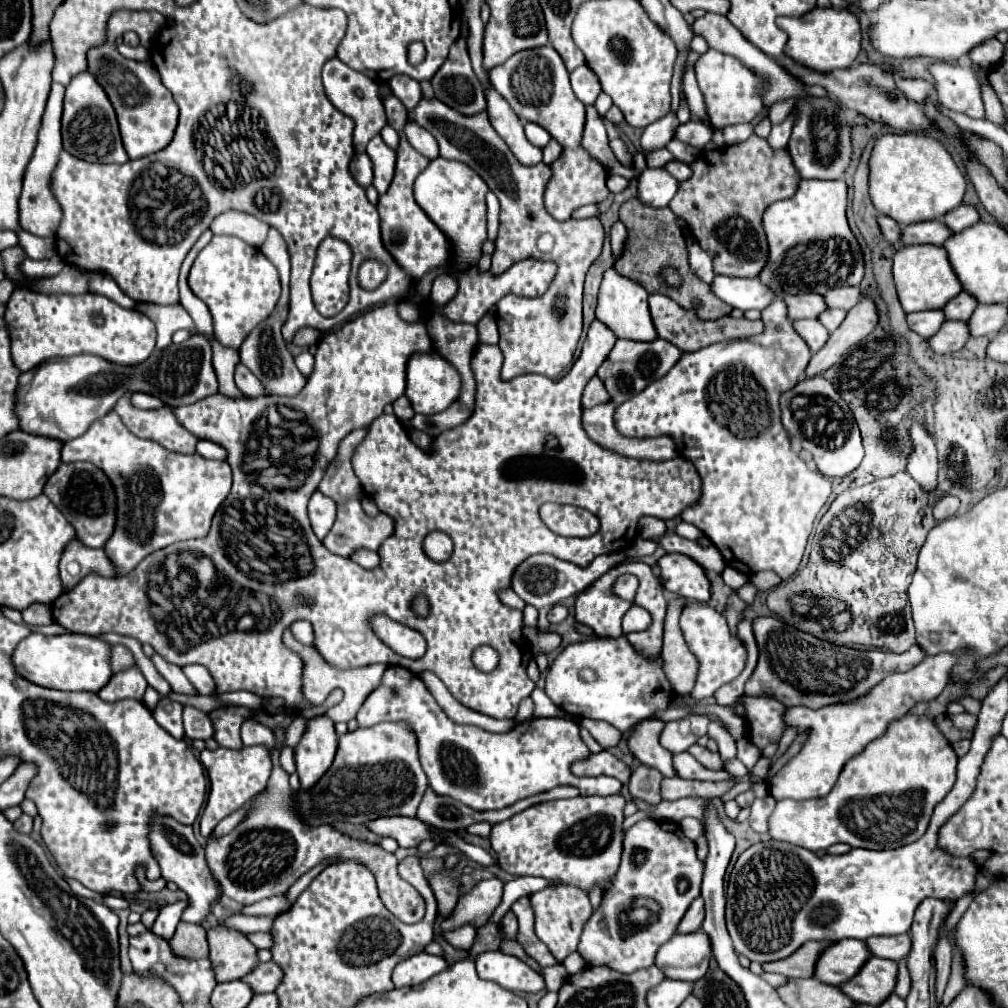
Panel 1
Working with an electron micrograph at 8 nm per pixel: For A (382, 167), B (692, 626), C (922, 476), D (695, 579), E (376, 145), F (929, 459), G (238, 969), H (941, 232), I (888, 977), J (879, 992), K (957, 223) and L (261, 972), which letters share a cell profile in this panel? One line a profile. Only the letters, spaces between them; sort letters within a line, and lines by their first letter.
A E
B
C F
D
G
H
I J
K
L

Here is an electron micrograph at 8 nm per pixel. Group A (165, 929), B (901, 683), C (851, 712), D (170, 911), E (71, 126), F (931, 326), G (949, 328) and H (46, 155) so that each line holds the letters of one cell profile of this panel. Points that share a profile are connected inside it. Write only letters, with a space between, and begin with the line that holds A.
A D
B C
E
F
G
H

